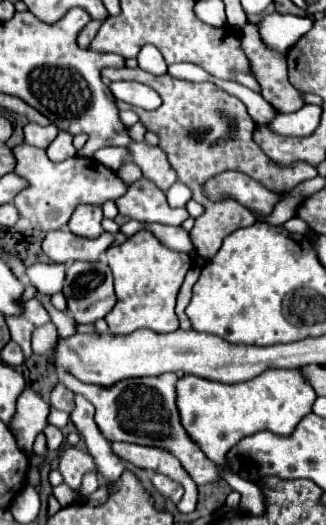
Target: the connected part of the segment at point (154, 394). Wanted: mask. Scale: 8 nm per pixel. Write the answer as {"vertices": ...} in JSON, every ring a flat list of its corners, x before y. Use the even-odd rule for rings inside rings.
{"vertices":[[162,374,156,378,120,380,118,384,104,388,104,386,84,384,80,380,68,378,66,388,74,394,82,394,88,402,94,404,96,408,94,420,100,432,110,442,136,442,142,446,168,450,170,454,178,456,182,468,190,474,190,478,198,486,218,482,222,478,222,466,214,464,212,460,206,460,206,454,202,454,200,446,194,440,190,440,188,432,180,422,178,406,176,406,176,380,178,380,176,374]]}

